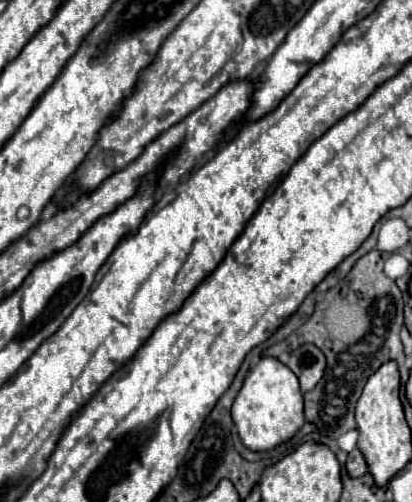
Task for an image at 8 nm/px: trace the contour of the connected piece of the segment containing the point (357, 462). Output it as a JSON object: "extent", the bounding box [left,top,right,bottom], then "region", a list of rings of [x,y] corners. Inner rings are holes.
{"extent":[345,449,367,477],"region":[[[353,449],[349,453],[345,469],[347,469],[349,477],[363,477],[363,473],[367,473],[367,463],[365,463],[365,459],[363,459],[363,455],[361,455],[359,449]]]}

